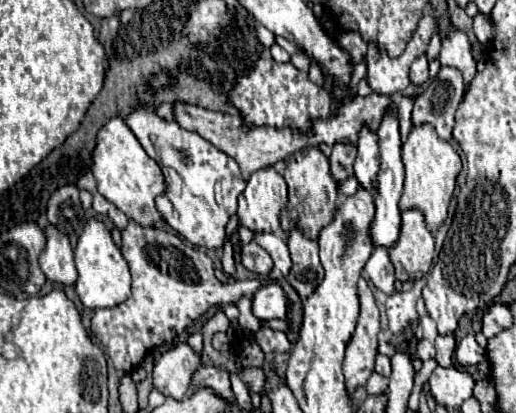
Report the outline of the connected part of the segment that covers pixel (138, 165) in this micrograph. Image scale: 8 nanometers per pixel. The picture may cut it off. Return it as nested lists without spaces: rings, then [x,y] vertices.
[[[121,117],[109,121],[99,137],[97,149],[93,151],[93,177],[97,181],[97,189],[103,197],[113,201],[129,219],[139,223],[141,227],[151,227],[161,221],[161,213],[155,207],[155,197],[165,193],[165,177],[161,167],[145,153],[139,139],[127,127]]]

